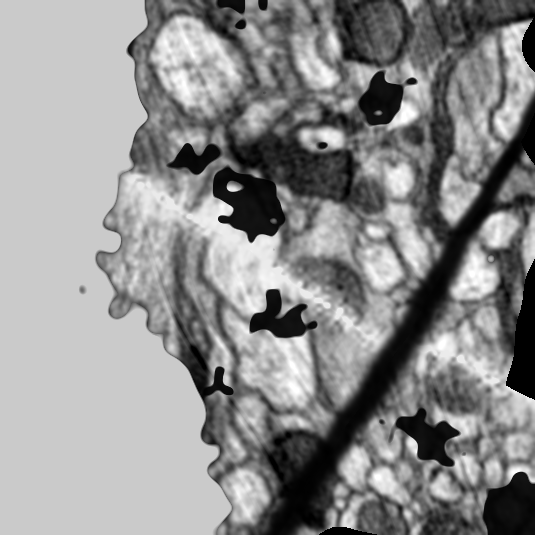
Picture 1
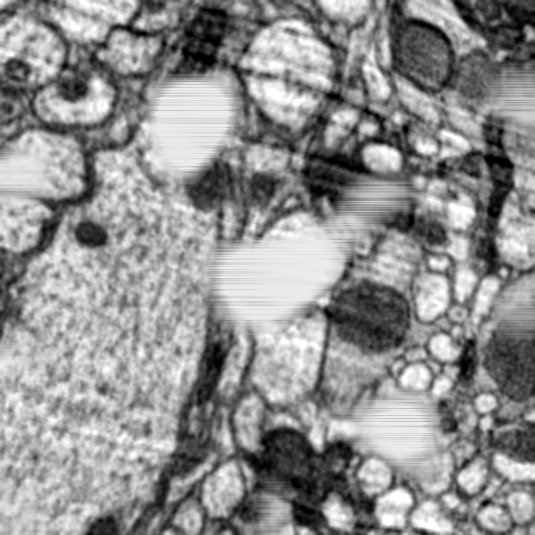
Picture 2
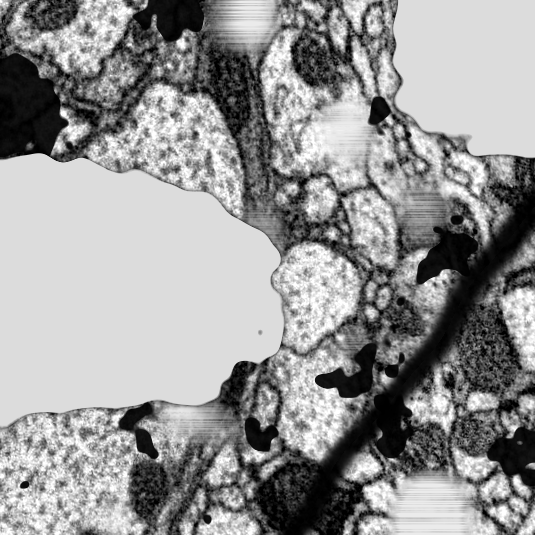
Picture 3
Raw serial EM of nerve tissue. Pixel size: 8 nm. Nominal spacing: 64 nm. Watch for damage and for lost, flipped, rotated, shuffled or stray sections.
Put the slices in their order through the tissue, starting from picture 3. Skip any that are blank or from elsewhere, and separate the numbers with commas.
3, 1, 2

